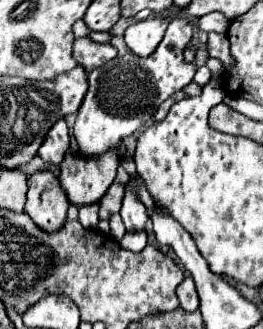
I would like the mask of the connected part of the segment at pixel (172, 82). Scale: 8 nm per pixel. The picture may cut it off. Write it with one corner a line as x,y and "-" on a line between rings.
175,16
165,32
165,38
151,56
117,56
87,74
89,90
81,102
73,128
81,154
97,156
117,148
123,138
135,134
149,118
153,118
161,102
165,102
171,94
179,92
193,80
197,66
195,62
183,60
183,50
189,44
191,34
193,24
189,22
189,18

